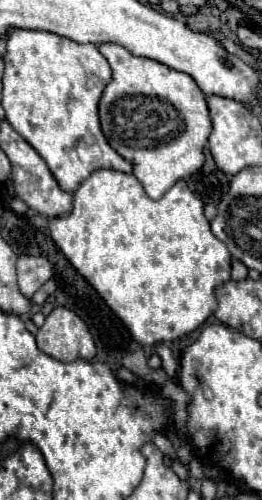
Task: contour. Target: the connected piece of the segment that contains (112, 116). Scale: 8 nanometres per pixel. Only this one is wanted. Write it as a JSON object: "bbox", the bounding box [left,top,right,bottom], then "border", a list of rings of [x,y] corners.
{"bbox":[100,44,212,198],"border":[[[100,44],[100,54],[112,68],[112,82],[106,86],[100,100],[100,124],[108,144],[134,166],[134,176],[142,182],[150,198],[162,198],[178,180],[186,180],[204,166],[204,144],[212,132],[210,110],[206,96],[198,84],[184,72],[178,72],[162,62],[134,56],[124,46]]]}

